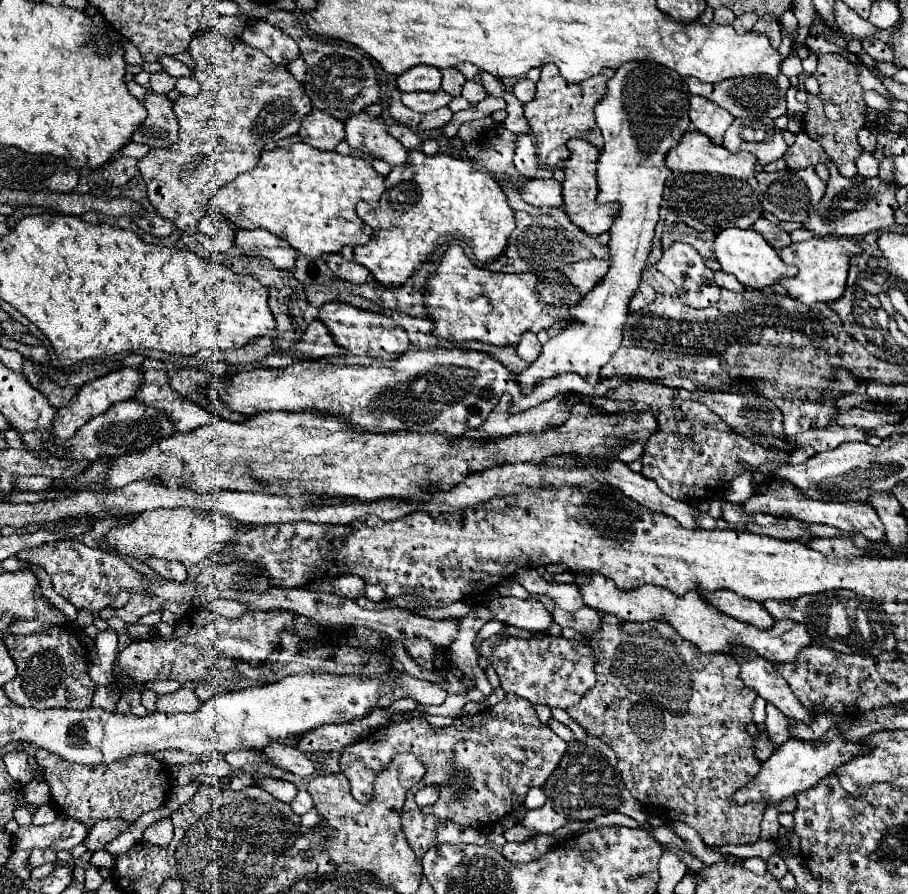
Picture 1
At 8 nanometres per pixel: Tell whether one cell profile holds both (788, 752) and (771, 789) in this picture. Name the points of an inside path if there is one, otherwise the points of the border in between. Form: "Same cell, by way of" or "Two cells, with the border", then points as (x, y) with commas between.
Same cell, by way of (776, 770)

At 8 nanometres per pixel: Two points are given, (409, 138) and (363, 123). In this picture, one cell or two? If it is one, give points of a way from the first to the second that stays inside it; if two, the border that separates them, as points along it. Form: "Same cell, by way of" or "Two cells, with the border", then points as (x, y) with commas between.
Two cells, with the border (388, 123), (390, 134), (410, 150)

